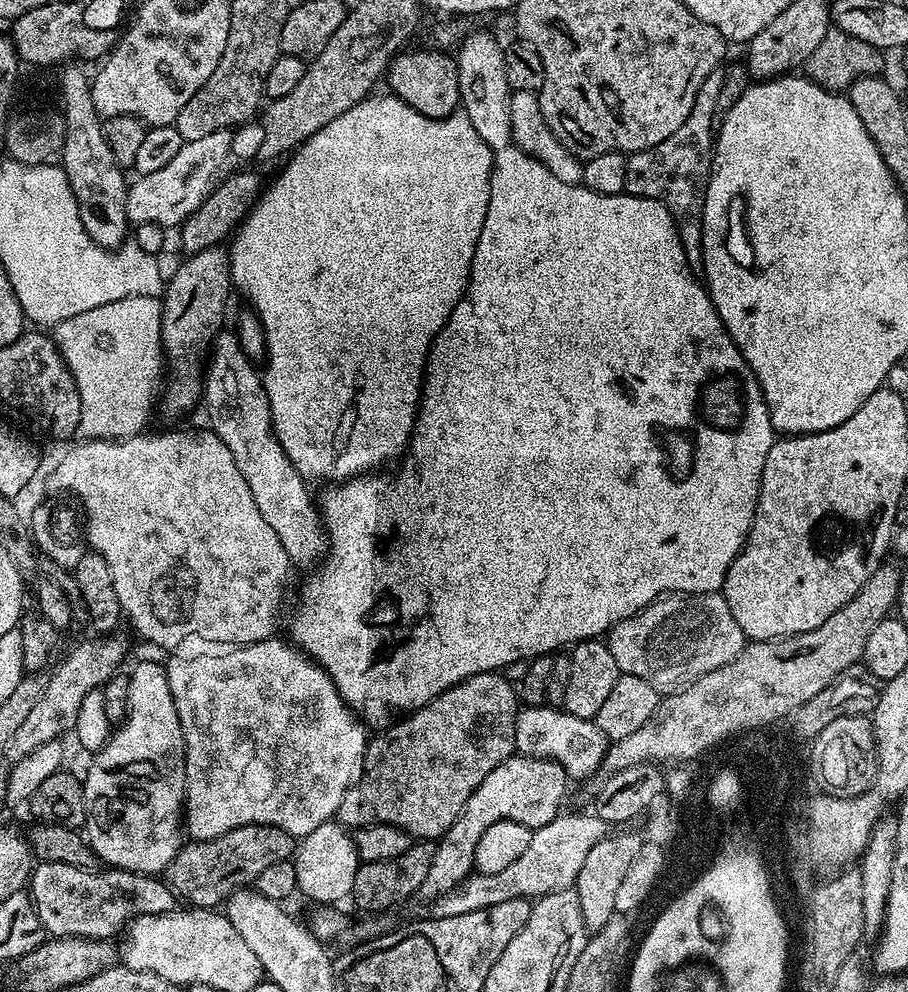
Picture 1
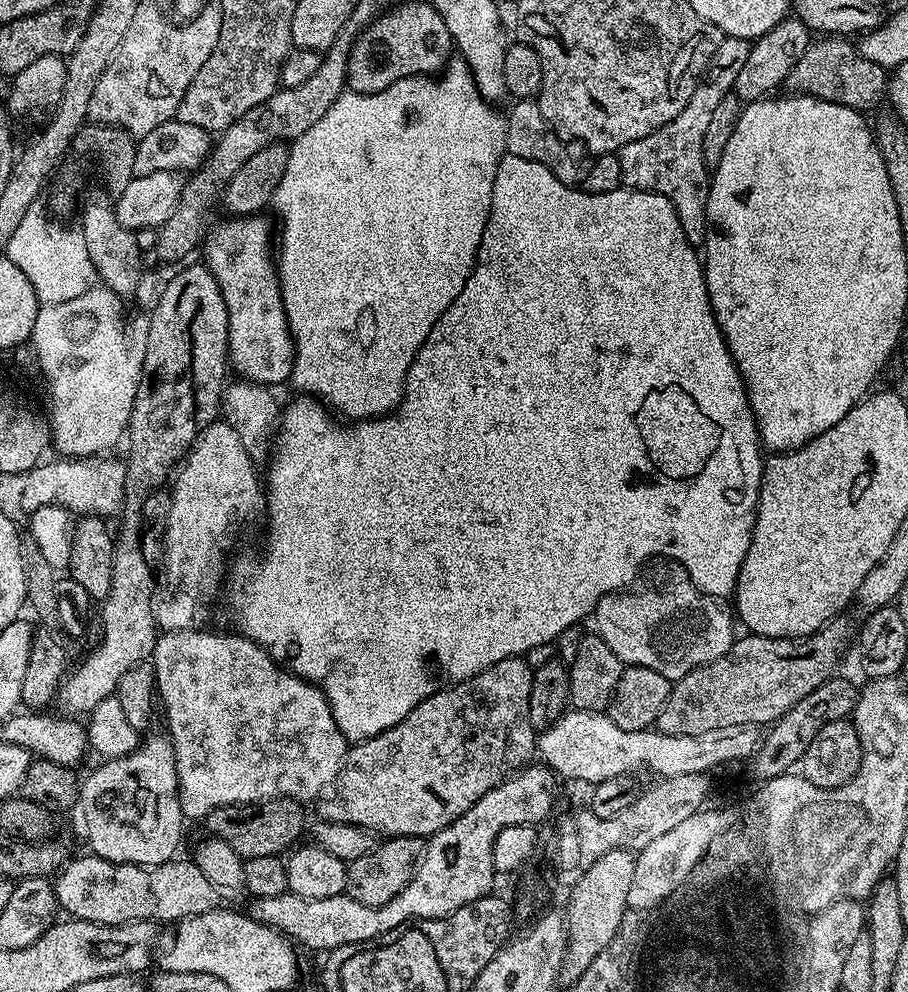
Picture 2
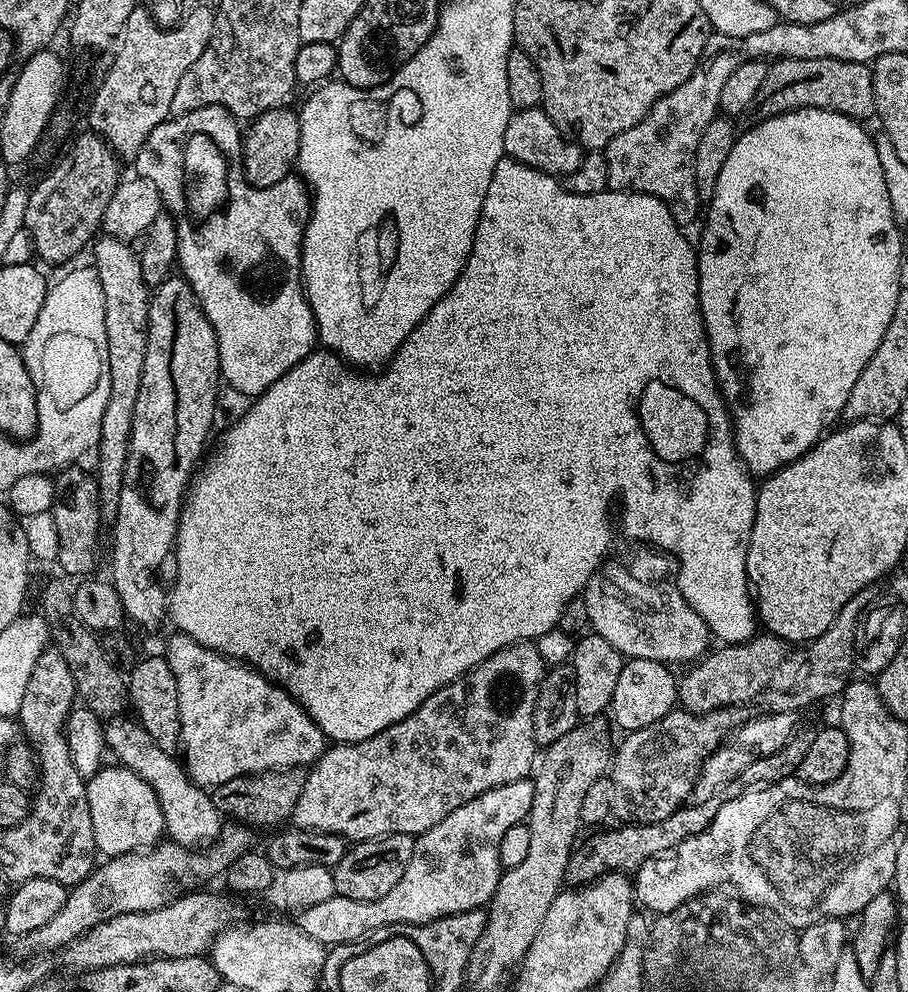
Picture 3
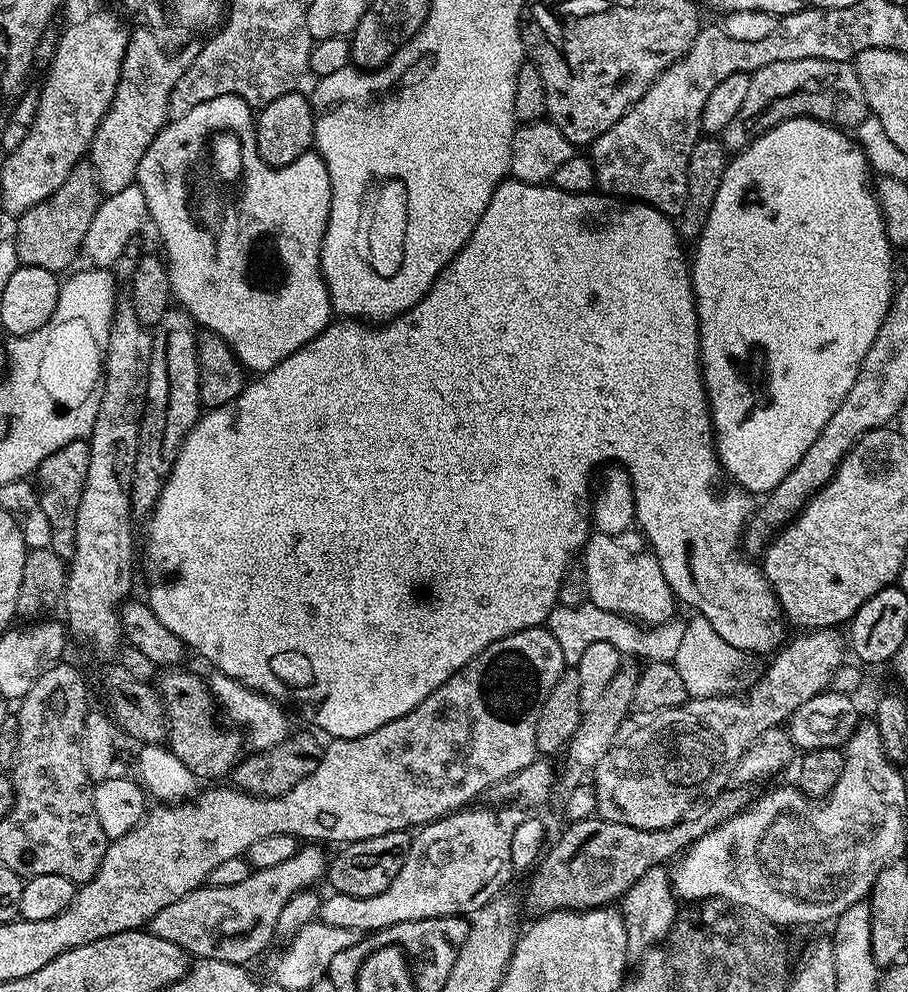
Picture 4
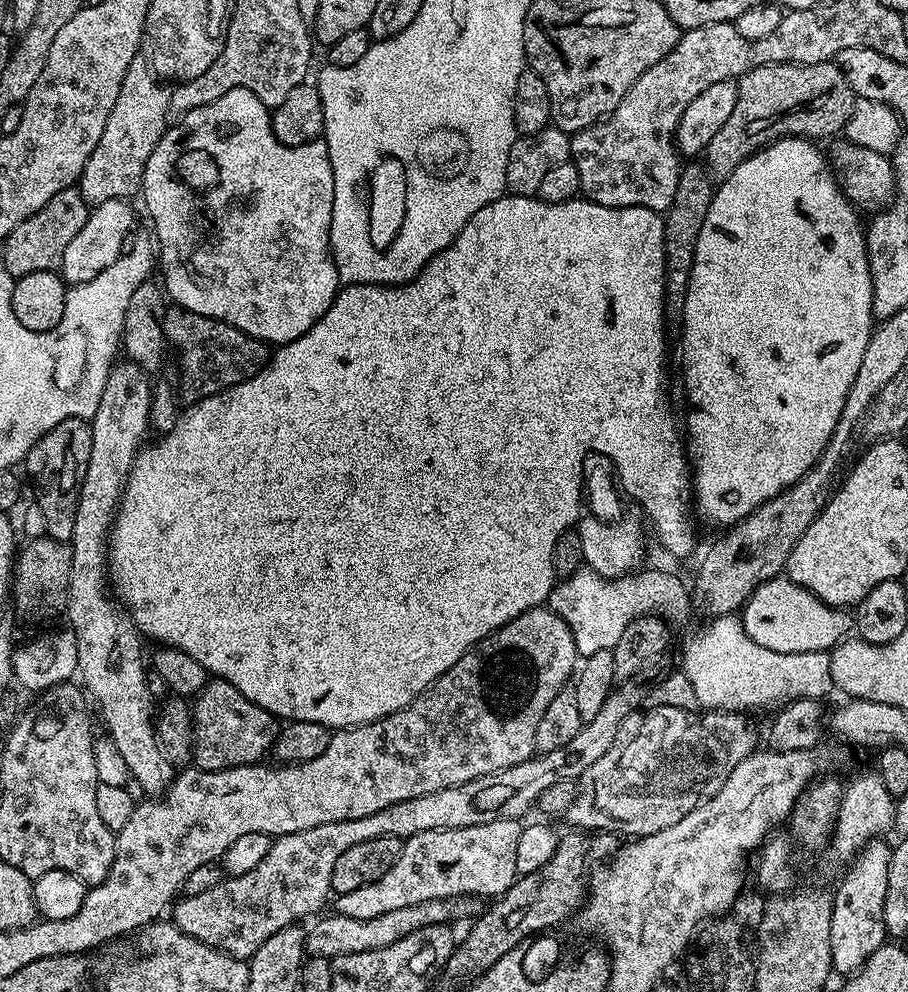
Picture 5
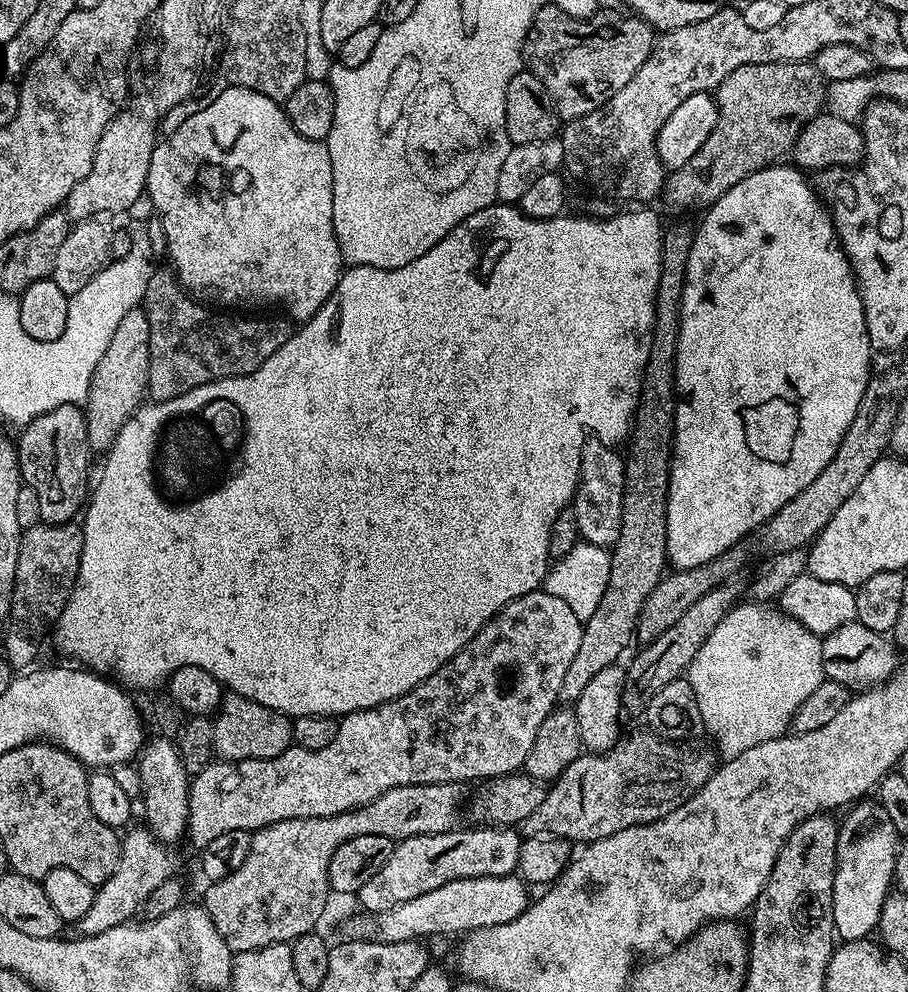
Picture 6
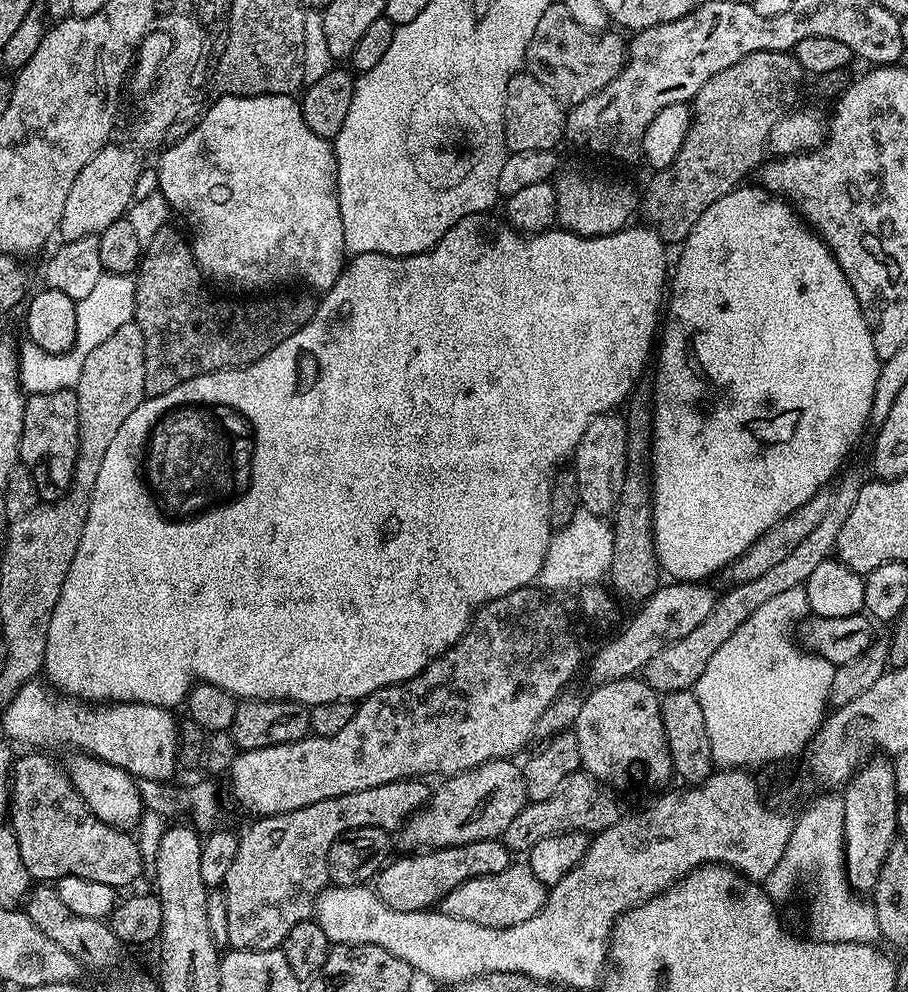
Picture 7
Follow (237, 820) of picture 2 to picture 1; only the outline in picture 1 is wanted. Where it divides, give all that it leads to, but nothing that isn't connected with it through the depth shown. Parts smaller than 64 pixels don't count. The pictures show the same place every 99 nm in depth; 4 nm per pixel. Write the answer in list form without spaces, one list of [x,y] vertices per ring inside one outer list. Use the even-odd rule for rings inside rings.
[[[247,824],[213,840],[189,839],[179,850],[162,876],[177,897],[189,900],[192,908],[219,909],[230,894],[255,885],[258,874],[274,862],[292,860],[297,841],[290,833],[269,824]]]

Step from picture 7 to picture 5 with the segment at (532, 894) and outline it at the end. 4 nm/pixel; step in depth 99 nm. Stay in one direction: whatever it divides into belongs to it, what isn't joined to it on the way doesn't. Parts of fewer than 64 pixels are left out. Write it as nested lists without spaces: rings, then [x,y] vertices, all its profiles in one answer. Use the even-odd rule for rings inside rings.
[[[458,896],[454,900],[435,900],[434,902],[418,902],[418,906],[404,906],[402,910],[389,910],[387,914],[378,914],[378,918],[349,918],[334,912],[326,918],[319,917],[305,935],[305,951],[309,955],[332,959],[342,954],[362,954],[366,950],[378,950],[382,946],[390,946],[398,942],[398,938],[406,938],[406,934],[414,934],[414,930],[422,930],[422,926],[448,924],[452,920],[460,920],[463,916],[472,918],[481,911],[479,899],[470,896]]]

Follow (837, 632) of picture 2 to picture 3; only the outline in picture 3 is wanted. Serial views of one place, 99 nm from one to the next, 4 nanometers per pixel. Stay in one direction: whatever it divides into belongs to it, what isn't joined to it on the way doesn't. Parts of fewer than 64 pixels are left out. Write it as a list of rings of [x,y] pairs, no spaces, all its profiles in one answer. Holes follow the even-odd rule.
[[[757,634],[749,640],[743,640],[741,644],[724,644],[717,652],[709,651],[687,669],[689,672],[685,676],[679,677],[679,707],[683,711],[699,714],[719,708],[748,706],[760,691],[763,693],[769,687],[767,684],[784,660],[784,648],[785,641],[779,640],[777,636]]]

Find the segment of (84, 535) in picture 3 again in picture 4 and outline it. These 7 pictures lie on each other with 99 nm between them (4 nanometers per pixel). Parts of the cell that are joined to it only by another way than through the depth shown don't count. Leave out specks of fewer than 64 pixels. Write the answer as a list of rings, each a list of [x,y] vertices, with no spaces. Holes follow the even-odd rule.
[[[87,439],[71,440],[62,450],[54,450],[34,473],[38,485],[38,506],[50,521],[50,548],[58,558],[71,562],[74,558],[78,502],[82,502],[82,490],[86,486],[86,470],[90,470],[90,450]]]

